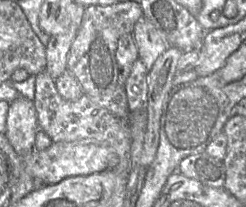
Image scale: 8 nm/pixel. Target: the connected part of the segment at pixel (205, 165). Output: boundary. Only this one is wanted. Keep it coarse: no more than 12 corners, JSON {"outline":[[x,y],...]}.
{"outline":[[206,151],[184,158],[179,173],[224,188],[224,162]]}

